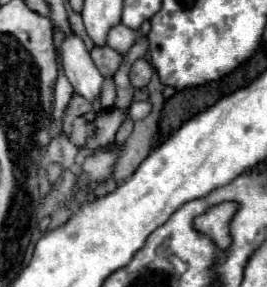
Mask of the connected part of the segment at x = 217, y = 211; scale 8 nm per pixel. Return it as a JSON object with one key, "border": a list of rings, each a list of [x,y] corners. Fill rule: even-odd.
{"border":[[[225,201],[209,207],[203,215],[193,219],[193,229],[207,235],[219,251],[227,251],[231,247],[231,233],[229,223],[237,213],[237,203]]]}

